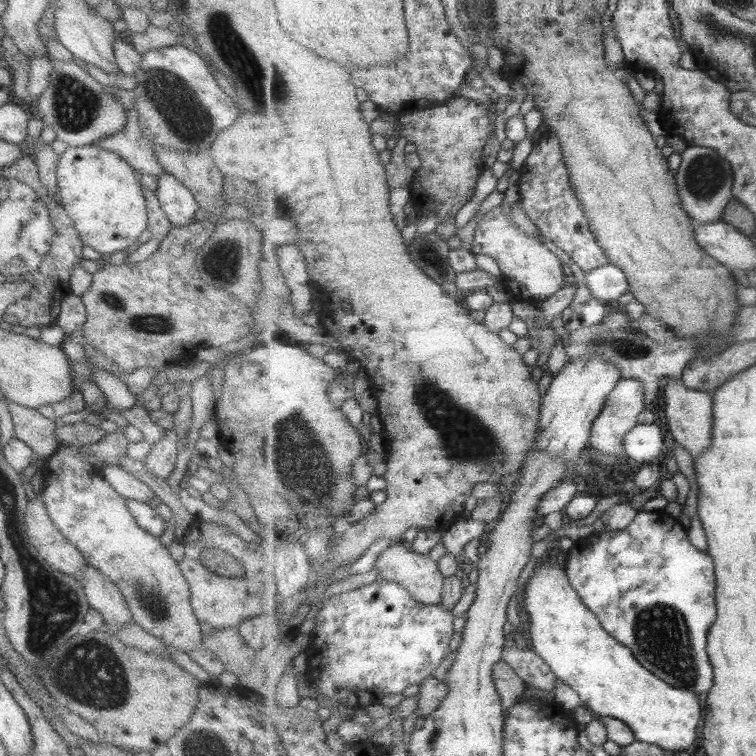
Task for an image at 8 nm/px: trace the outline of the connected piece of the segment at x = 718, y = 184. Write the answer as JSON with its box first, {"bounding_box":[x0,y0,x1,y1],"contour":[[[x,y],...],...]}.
{"bounding_box":[678,145,736,226],"contour":[[[698,145],[689,147],[684,152],[684,164],[678,172],[678,187],[680,187],[685,209],[693,217],[694,224],[698,226],[723,220],[726,208],[735,197],[736,179],[733,164],[727,157],[722,156],[718,149]]]}

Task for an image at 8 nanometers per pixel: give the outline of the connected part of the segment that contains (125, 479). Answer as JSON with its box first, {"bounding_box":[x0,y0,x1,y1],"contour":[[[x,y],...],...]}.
{"bounding_box":[101,465,157,503],"contour":[[[105,465],[101,466],[101,475],[104,480],[126,499],[139,500],[148,503],[152,498],[157,498],[157,494],[147,485],[138,480],[133,474],[124,470],[122,466]]]}

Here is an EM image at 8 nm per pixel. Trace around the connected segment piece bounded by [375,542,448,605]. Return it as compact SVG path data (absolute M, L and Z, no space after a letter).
M400 542L384 550L375 562L380 569L380 579L402 583L410 593L424 604L442 604L445 594L446 575L442 573L441 564L430 555L414 552L409 544Z

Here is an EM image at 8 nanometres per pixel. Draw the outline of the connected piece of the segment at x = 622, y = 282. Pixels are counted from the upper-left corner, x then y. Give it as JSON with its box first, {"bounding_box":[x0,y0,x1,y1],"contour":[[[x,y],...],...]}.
{"bounding_box":[586,263,632,301],"contour":[[[612,263],[586,273],[586,277],[591,292],[604,301],[618,301],[628,292],[632,292],[626,272]]]}

